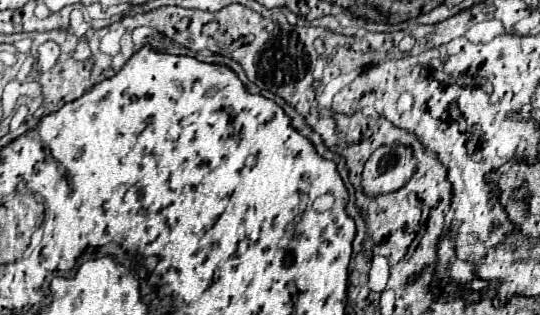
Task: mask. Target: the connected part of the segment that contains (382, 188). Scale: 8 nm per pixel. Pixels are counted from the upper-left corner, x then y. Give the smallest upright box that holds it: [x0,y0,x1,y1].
[363,145,415,195]

